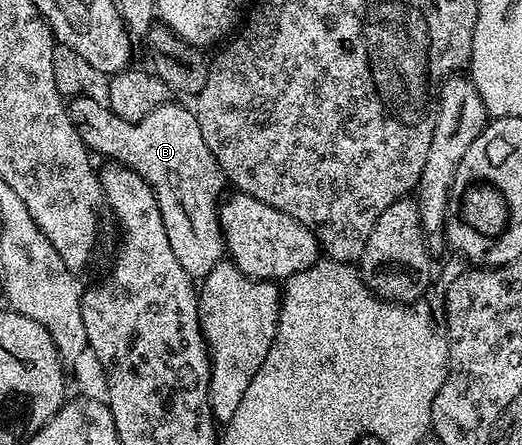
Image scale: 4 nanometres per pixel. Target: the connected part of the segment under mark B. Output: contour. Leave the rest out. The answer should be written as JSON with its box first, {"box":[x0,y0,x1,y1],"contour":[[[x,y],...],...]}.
{"box":[68,95,228,281],"contour":[[[77,95],[69,100],[68,110],[70,113],[70,120],[72,120],[74,122],[74,126],[77,127],[78,133],[84,141],[87,151],[93,153],[95,156],[106,155],[102,157],[116,163],[122,163],[126,167],[130,167],[136,173],[140,173],[140,177],[144,177],[144,181],[152,189],[152,193],[156,197],[156,205],[160,209],[160,217],[164,221],[164,233],[168,233],[168,245],[172,245],[172,253],[176,253],[176,261],[180,261],[180,265],[184,265],[184,273],[188,273],[191,279],[195,281],[205,279],[206,274],[220,262],[224,255],[222,230],[218,224],[218,208],[220,206],[220,200],[224,195],[222,186],[227,186],[228,180],[226,176],[223,175],[220,165],[212,153],[212,149],[208,149],[208,141],[204,141],[204,133],[200,133],[200,125],[198,124],[197,114],[195,114],[191,108],[189,111],[188,108],[181,107],[178,103],[167,101],[165,103],[161,103],[156,109],[152,109],[152,113],[148,113],[144,117],[140,117],[140,121],[133,123],[132,121],[124,121],[120,117],[116,117],[116,113],[112,113],[107,104],[94,101],[90,99],[90,97],[82,95]]]}

